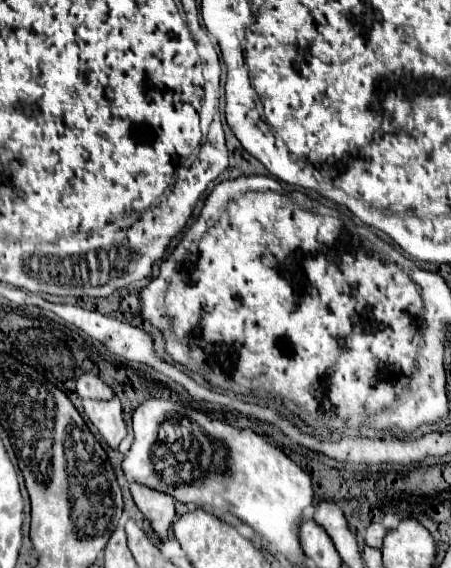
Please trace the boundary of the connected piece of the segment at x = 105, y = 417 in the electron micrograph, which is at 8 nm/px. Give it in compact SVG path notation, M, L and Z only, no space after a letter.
M117 397L111 401L97 401L97 399L83 399L83 409L89 417L89 421L97 427L97 431L103 435L109 447L117 449L123 437L127 435L127 429L123 427L123 415L121 415L121 403Z

